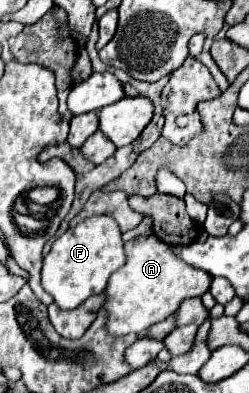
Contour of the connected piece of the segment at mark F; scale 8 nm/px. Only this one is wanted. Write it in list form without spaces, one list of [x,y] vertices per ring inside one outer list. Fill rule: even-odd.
[[[97,215],[85,219],[83,223],[69,227],[51,245],[51,251],[43,259],[41,285],[55,299],[57,307],[63,311],[79,307],[87,297],[105,291],[107,279],[125,263],[121,231],[115,219],[109,215]]]

